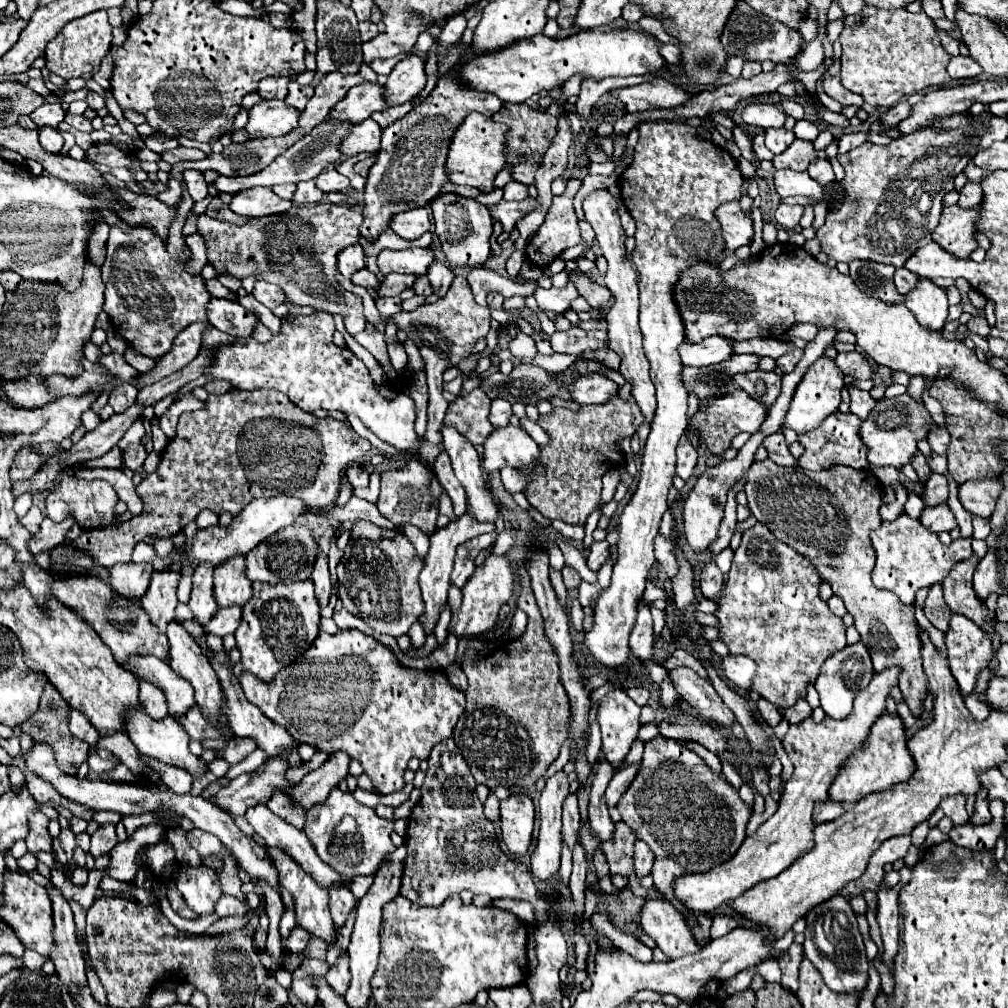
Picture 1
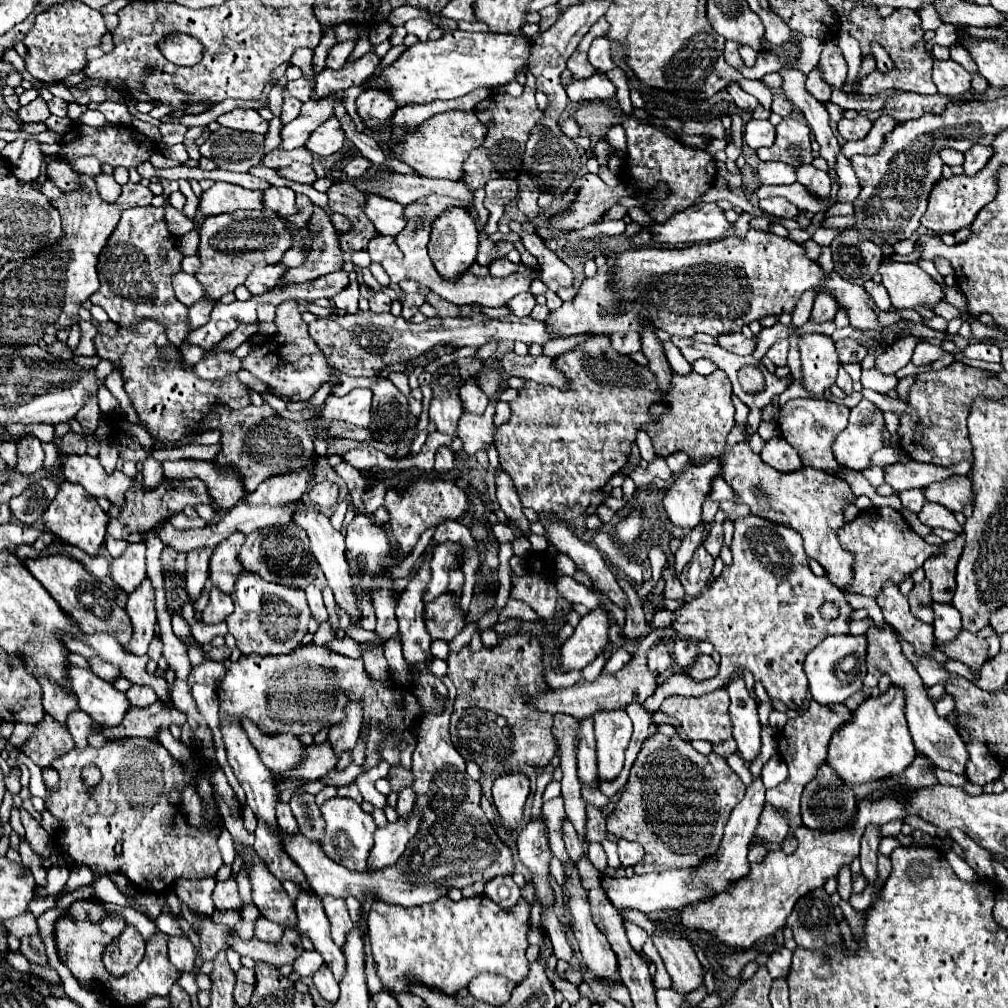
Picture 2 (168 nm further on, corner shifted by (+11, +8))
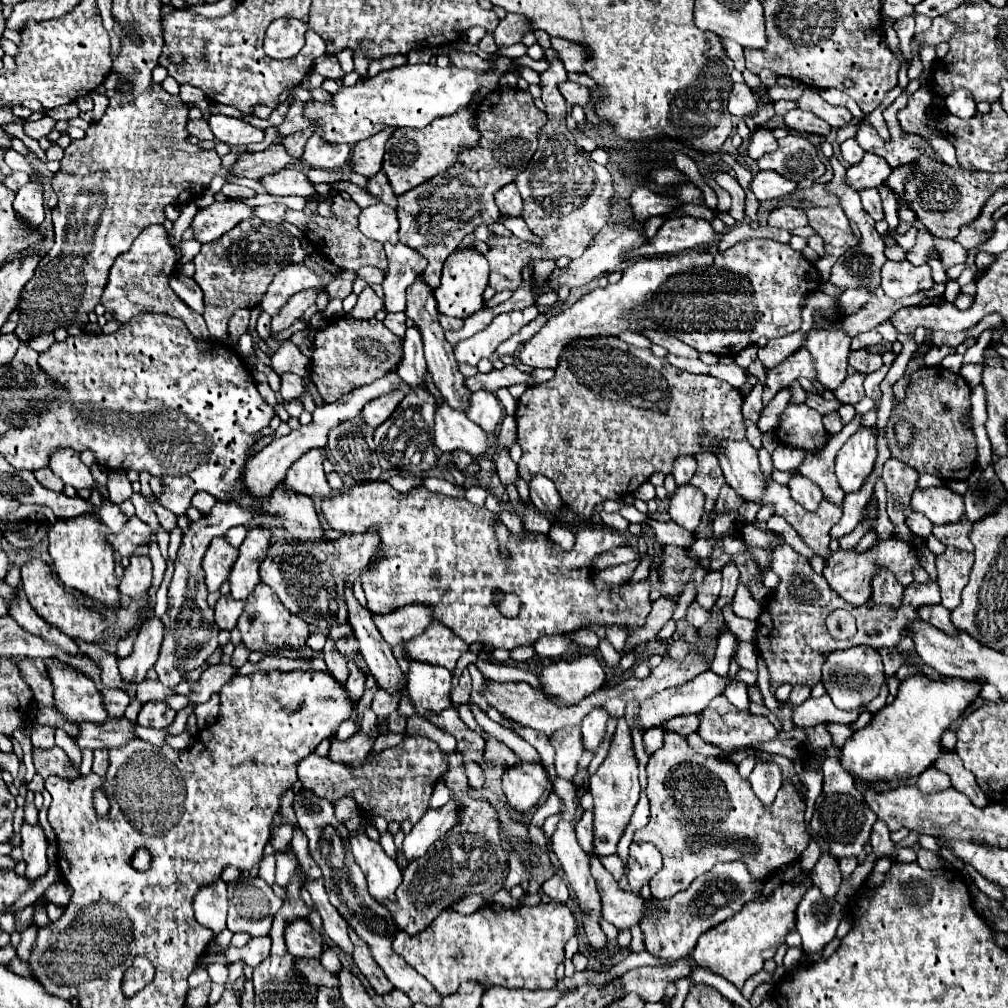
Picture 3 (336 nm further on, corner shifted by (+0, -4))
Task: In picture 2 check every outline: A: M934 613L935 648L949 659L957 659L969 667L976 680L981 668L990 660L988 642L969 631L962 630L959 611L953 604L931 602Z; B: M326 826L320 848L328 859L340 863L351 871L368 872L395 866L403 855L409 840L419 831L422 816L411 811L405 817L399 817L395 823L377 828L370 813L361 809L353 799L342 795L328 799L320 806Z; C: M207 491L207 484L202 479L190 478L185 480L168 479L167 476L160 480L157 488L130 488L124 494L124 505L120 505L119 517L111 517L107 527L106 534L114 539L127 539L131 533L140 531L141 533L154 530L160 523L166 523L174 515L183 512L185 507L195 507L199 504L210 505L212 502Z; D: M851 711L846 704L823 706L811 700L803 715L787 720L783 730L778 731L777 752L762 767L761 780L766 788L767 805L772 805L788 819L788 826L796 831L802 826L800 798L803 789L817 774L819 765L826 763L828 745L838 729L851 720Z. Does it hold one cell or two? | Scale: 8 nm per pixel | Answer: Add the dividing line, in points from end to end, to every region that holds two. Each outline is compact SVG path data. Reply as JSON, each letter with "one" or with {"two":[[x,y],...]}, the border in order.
{"A":{"two":[[961,629],[950,641],[936,640]]},"B":{"two":[[378,828],[373,833],[373,846],[368,856],[370,869]]},"C":"one","D":{"two":[[778,752],[787,767],[787,776],[780,783],[766,789]]}}

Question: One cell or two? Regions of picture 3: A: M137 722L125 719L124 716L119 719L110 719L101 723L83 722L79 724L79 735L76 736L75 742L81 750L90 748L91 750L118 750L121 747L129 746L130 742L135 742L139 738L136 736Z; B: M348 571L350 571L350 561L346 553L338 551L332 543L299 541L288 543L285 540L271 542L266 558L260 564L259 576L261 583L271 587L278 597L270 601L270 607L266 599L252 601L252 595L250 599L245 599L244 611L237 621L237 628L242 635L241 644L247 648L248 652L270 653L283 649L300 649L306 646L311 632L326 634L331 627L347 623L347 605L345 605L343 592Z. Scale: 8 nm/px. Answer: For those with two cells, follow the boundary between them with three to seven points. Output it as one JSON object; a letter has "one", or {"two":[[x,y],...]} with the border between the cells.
{"A":"one","B":{"two":[[278,597],[288,610],[305,620],[310,626],[311,631]]}}

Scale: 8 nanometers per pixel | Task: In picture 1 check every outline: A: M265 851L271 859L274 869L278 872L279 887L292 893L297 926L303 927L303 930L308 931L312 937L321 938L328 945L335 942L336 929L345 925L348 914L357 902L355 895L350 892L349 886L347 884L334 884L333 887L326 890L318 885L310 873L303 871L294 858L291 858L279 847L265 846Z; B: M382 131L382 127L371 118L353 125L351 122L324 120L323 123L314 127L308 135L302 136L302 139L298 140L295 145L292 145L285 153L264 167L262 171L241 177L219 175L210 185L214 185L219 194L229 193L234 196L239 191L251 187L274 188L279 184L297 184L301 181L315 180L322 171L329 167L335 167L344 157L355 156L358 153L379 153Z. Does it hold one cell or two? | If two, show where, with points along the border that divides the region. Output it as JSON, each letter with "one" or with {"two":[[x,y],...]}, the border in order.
{"A":{"two":[[329,890],[328,910],[336,928]]},"B":{"two":[[352,125],[338,145],[338,149],[344,156]]}}

